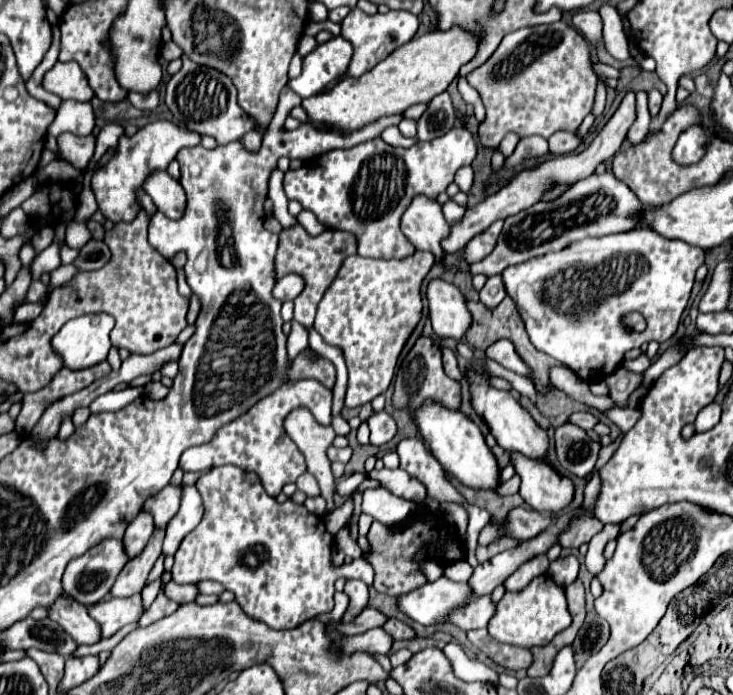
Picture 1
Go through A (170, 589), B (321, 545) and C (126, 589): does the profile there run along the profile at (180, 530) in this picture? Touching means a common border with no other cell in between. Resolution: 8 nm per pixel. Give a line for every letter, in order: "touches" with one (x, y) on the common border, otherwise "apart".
A: apart
B: touches (200, 519)
C: touches (163, 540)

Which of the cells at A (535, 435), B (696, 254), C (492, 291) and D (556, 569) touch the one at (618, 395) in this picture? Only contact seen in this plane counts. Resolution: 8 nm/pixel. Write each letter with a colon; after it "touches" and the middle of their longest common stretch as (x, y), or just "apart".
A: apart
B: touches (614, 372)
C: apart
D: apart

